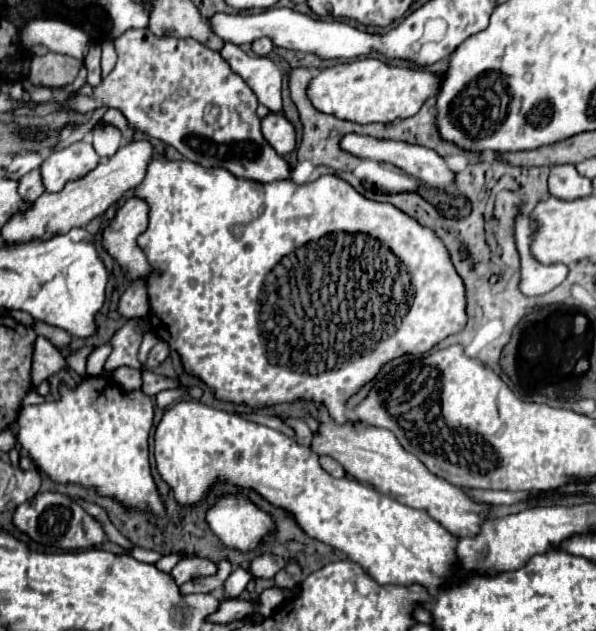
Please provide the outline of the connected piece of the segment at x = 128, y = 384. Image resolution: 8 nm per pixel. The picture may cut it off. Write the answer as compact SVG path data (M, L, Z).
M126 366L118 368L114 373L114 380L121 384L125 391L139 389L142 383L140 370L128 368Z

